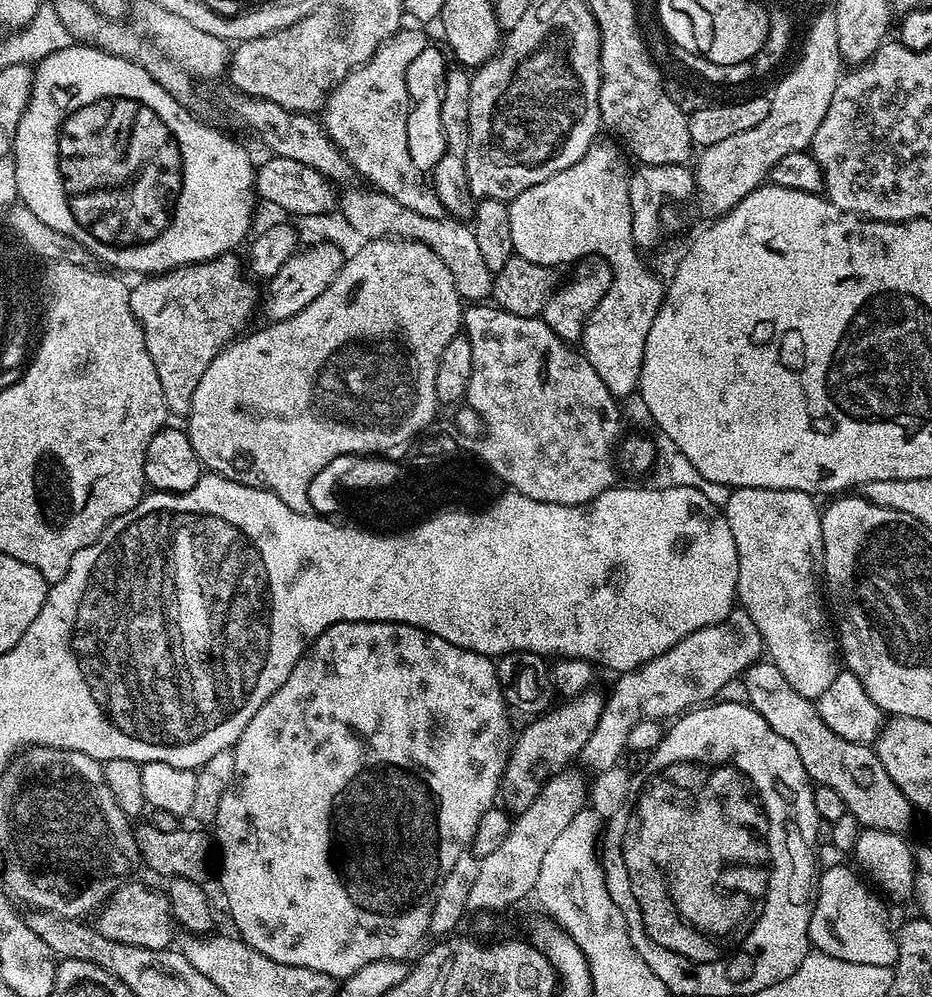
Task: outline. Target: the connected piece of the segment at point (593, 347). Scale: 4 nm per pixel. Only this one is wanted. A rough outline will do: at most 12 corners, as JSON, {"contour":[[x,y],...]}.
{"contour":[[619,143],[510,201],[526,262],[607,260],[616,320],[588,320],[582,354],[613,396],[640,387],[666,284],[630,230]]}

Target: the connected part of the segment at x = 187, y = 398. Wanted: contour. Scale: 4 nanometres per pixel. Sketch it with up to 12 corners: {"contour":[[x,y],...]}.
{"contour":[[241,257],[131,285],[169,413],[249,327]]}

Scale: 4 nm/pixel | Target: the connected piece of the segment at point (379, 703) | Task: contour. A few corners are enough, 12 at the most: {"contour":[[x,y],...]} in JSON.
{"contour":[[343,620],[234,745],[239,939],[403,961],[497,803],[495,663]]}

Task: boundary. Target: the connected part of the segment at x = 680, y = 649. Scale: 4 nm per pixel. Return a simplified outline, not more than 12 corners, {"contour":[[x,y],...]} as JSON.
{"contour":[[733,610],[617,675],[579,754],[617,767],[640,720],[707,705],[765,655]]}

